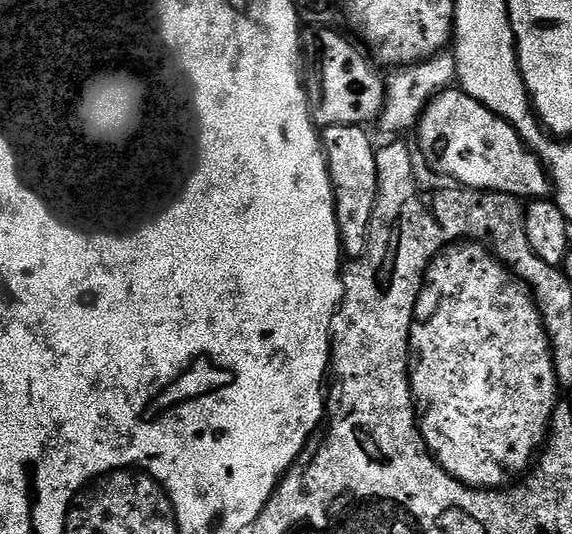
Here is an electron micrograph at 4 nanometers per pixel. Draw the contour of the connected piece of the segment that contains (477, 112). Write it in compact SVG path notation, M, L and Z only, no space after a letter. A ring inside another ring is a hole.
M448 88L441 91L432 101L424 108L423 116L417 125L417 133L419 132L419 146L428 154L429 157L435 161L435 166L447 178L452 178L452 183L458 184L460 187L469 190L491 190L497 194L506 194L507 197L516 200L547 200L552 197L553 187L551 184L551 177L547 175L547 168L544 166L542 160L535 154L534 150L524 142L512 126L506 122L504 118L498 118L493 112L489 112L489 108L485 108L485 104L481 104L477 100L473 100L473 96L469 96L465 91L458 88Z

